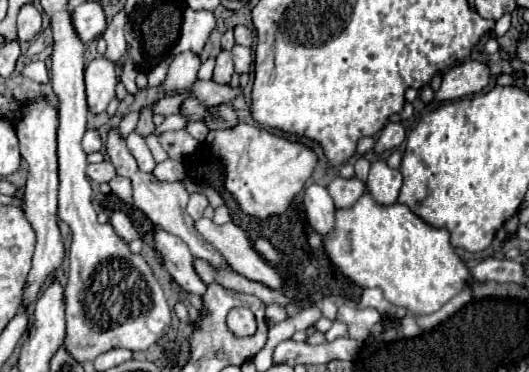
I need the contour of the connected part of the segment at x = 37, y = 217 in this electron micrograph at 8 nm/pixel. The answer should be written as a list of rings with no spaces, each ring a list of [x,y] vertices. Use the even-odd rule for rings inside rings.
[[[46,101],[36,103],[24,103],[22,105],[22,117],[16,123],[16,133],[20,139],[20,153],[28,161],[28,181],[26,181],[26,193],[24,193],[24,213],[30,221],[30,225],[36,231],[36,251],[32,269],[28,273],[28,287],[24,289],[24,303],[32,303],[38,297],[38,289],[44,281],[52,277],[56,267],[62,263],[64,257],[64,243],[58,231],[56,223],[56,211],[58,211],[58,159],[56,159],[56,107],[50,107]]]

